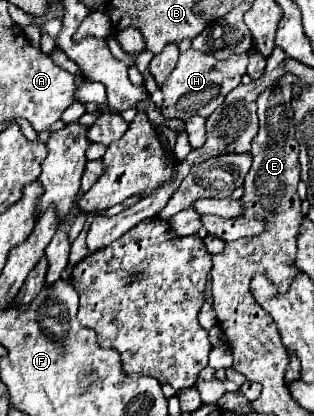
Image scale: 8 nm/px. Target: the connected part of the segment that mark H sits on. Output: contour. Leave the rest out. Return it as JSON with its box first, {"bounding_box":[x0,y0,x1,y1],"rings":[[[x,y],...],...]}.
{"bounding_box":[161,49,247,121],"rings":[[[193,49],[181,53],[179,63],[175,65],[169,79],[161,85],[161,91],[165,95],[161,113],[165,119],[183,119],[187,121],[193,115],[209,117],[213,109],[221,107],[225,101],[225,95],[235,89],[241,83],[241,77],[247,71],[247,55],[231,57],[229,61],[217,61],[215,57],[209,57],[207,53],[193,53]]]}

